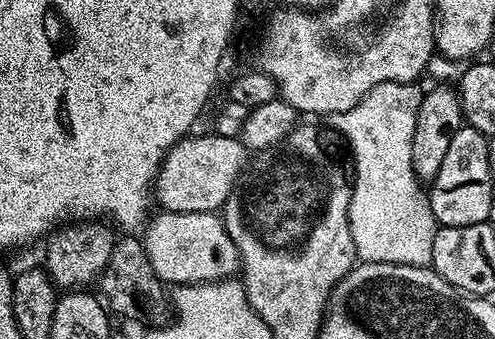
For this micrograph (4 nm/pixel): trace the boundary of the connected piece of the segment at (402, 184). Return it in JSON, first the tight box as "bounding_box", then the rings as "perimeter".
{"bounding_box":[329,82,435,267],"perimeter":[[[418,82],[382,83],[365,93],[353,109],[329,119],[347,138],[355,158],[349,233],[353,233],[356,256],[365,263],[426,267],[433,257],[435,214],[413,169],[413,125],[417,125],[417,109],[424,97],[419,86]]]}

